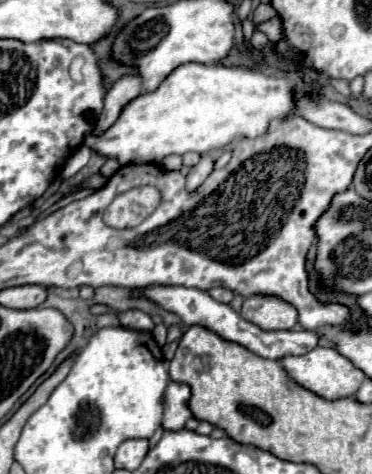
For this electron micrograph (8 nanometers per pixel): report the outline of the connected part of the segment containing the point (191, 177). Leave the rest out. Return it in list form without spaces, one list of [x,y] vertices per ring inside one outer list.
[[[202,155],[200,163],[190,169],[190,173],[188,173],[188,177],[186,177],[186,189],[188,189],[190,193],[196,191],[196,189],[204,183],[204,179],[212,173],[212,165],[214,165],[214,163],[212,163],[210,155]]]

